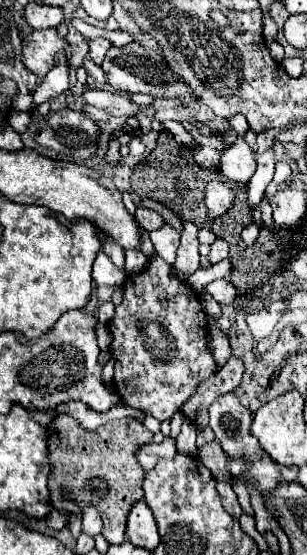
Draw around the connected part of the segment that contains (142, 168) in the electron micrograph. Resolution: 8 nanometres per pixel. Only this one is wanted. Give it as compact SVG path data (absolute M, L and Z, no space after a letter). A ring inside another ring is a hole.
M159 133L155 149L133 169L131 187L139 197L149 197L169 209L179 209L181 219L193 221L197 227L205 225L203 209L203 167L193 159L193 149L179 145L171 133ZM177 181L189 187L189 193L177 193Z

